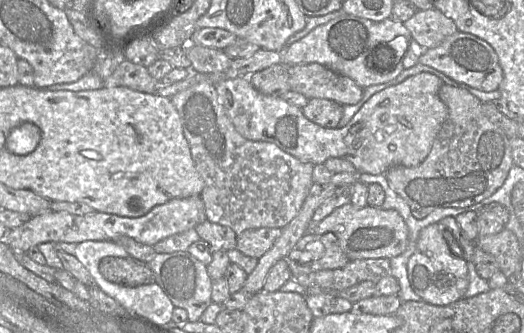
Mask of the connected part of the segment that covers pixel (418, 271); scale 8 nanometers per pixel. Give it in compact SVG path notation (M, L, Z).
M434 223L422 229L416 250L407 265L412 290L422 301L436 306L446 306L460 300L469 285L467 262L452 254L443 234L444 229L441 223Z

